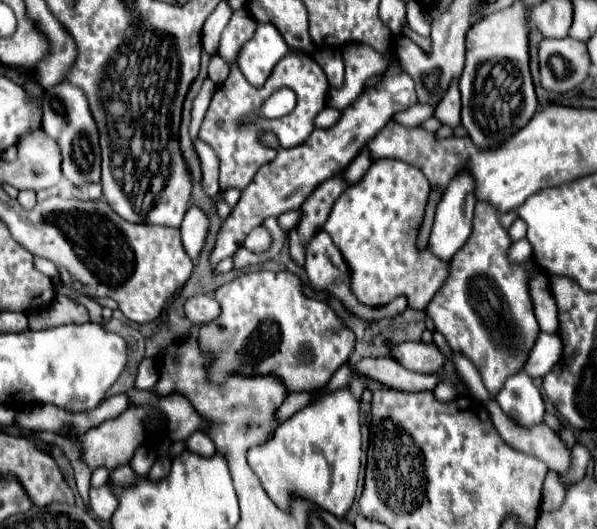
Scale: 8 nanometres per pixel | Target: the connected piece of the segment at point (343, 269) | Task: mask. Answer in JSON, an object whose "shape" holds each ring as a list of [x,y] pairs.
{"shape":[[[318,230],[310,242],[306,244],[306,260],[304,260],[304,268],[308,272],[308,278],[312,282],[312,286],[316,286],[318,290],[328,290],[332,296],[340,298],[344,302],[344,306],[348,310],[352,310],[356,316],[364,318],[364,320],[380,320],[380,318],[386,318],[386,316],[394,316],[398,312],[402,312],[406,308],[406,296],[396,296],[394,300],[390,300],[388,304],[382,304],[382,306],[376,306],[376,308],[370,308],[366,304],[360,304],[360,300],[352,294],[352,288],[350,288],[350,268],[348,264],[344,262],[344,256],[342,252],[336,248],[336,244],[332,242],[332,238],[324,232],[324,230]]]}

